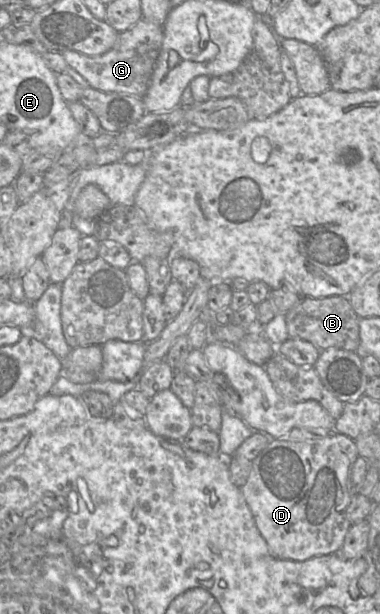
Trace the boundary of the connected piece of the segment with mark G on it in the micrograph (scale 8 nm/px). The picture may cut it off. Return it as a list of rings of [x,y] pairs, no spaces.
[[[141,18],[128,30],[119,32],[113,47],[101,55],[87,56],[77,51],[60,53],[69,67],[80,73],[90,87],[103,92],[125,93],[143,98],[149,87],[163,38],[163,25]]]

